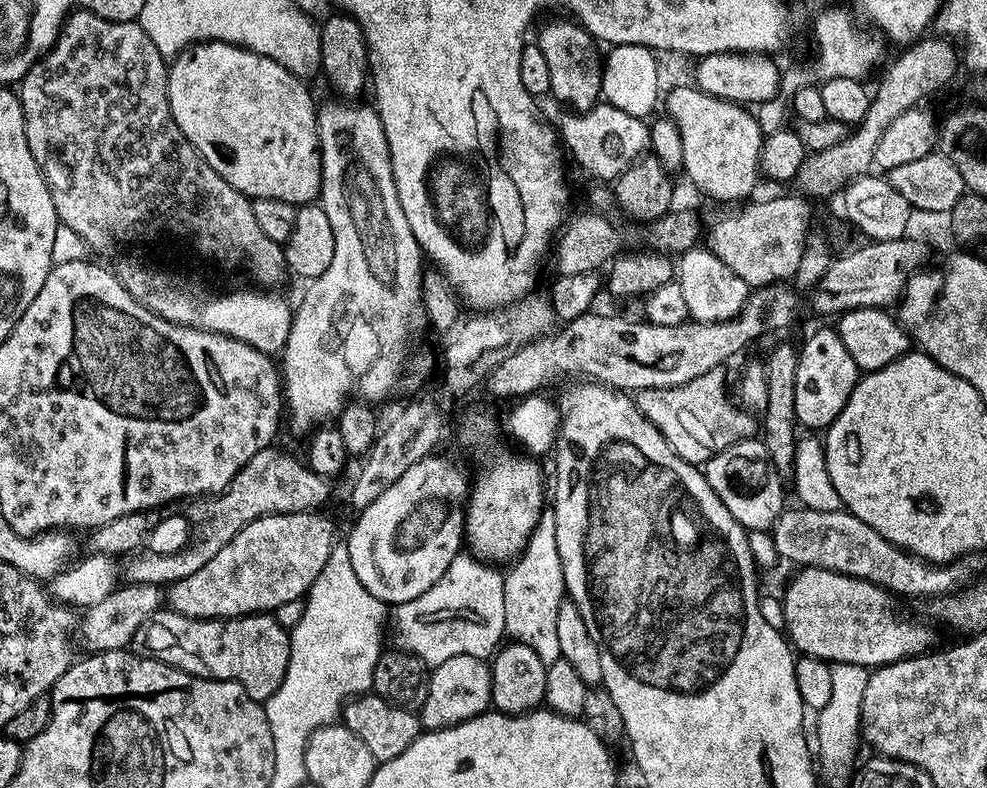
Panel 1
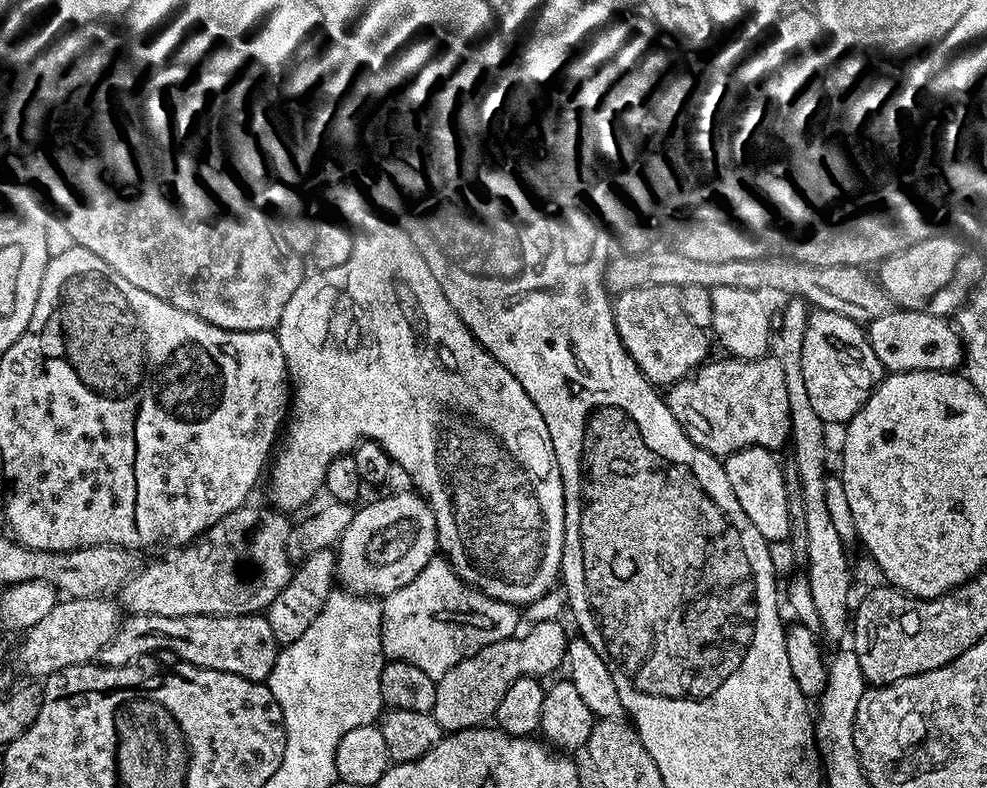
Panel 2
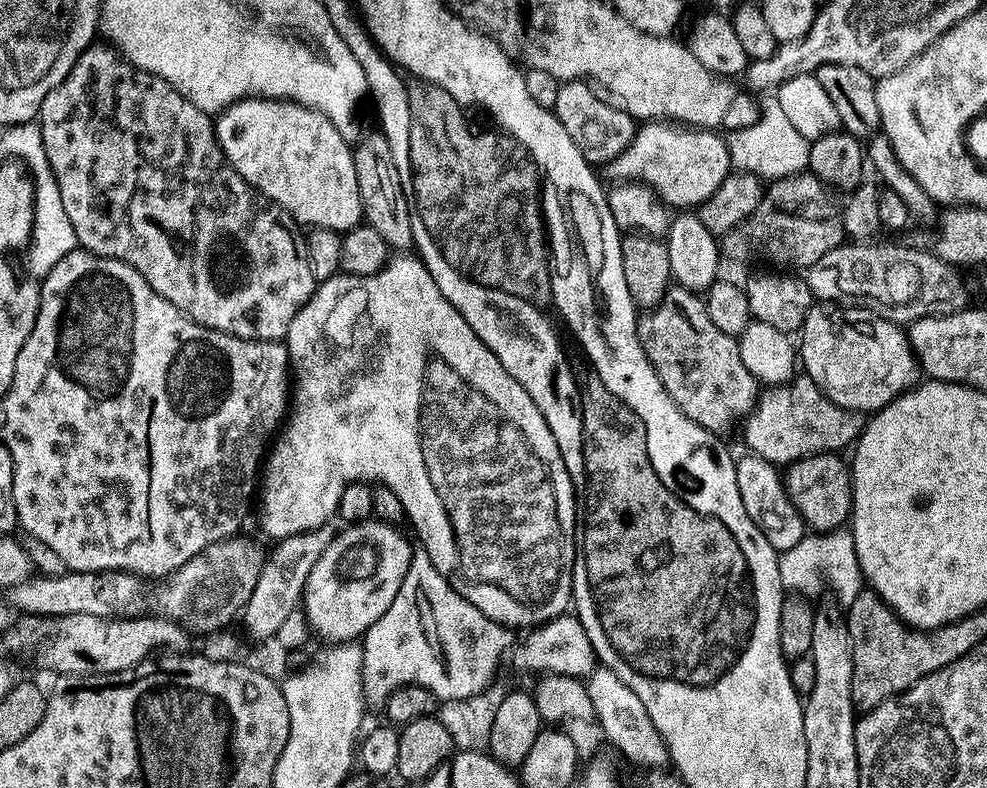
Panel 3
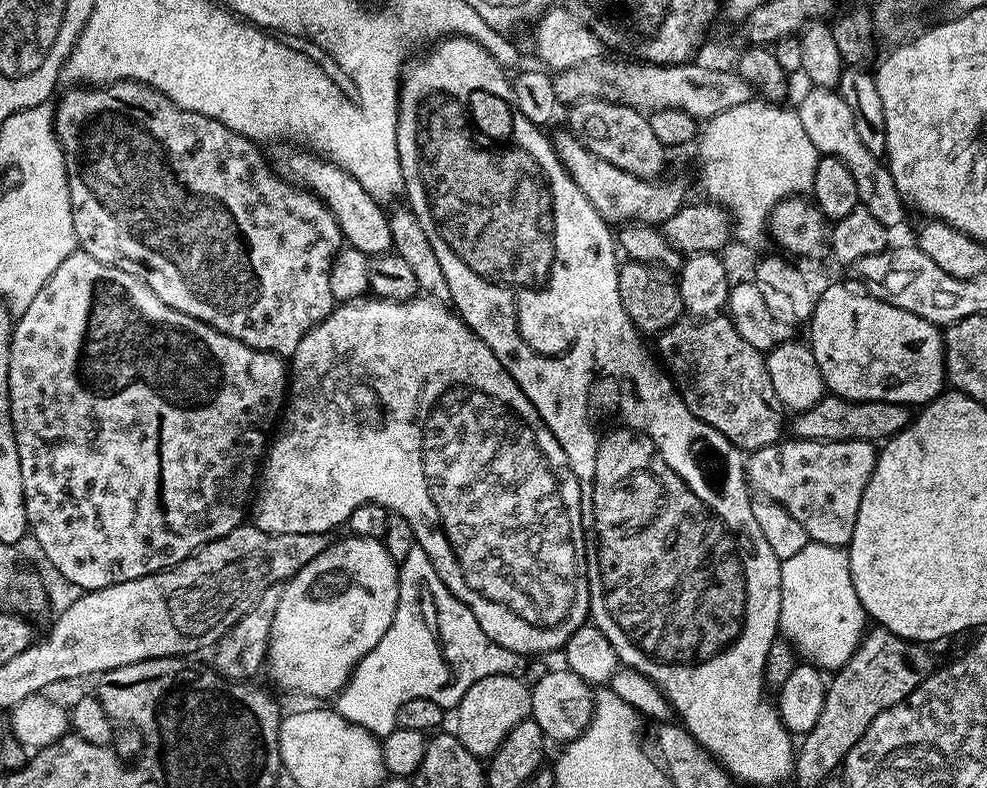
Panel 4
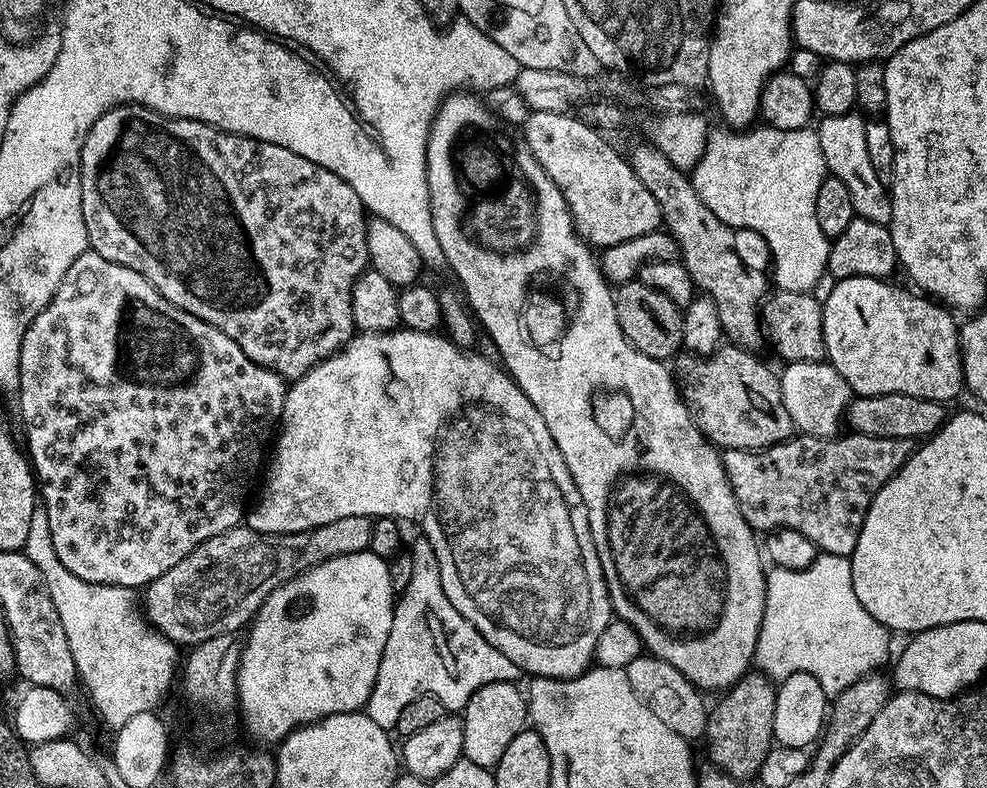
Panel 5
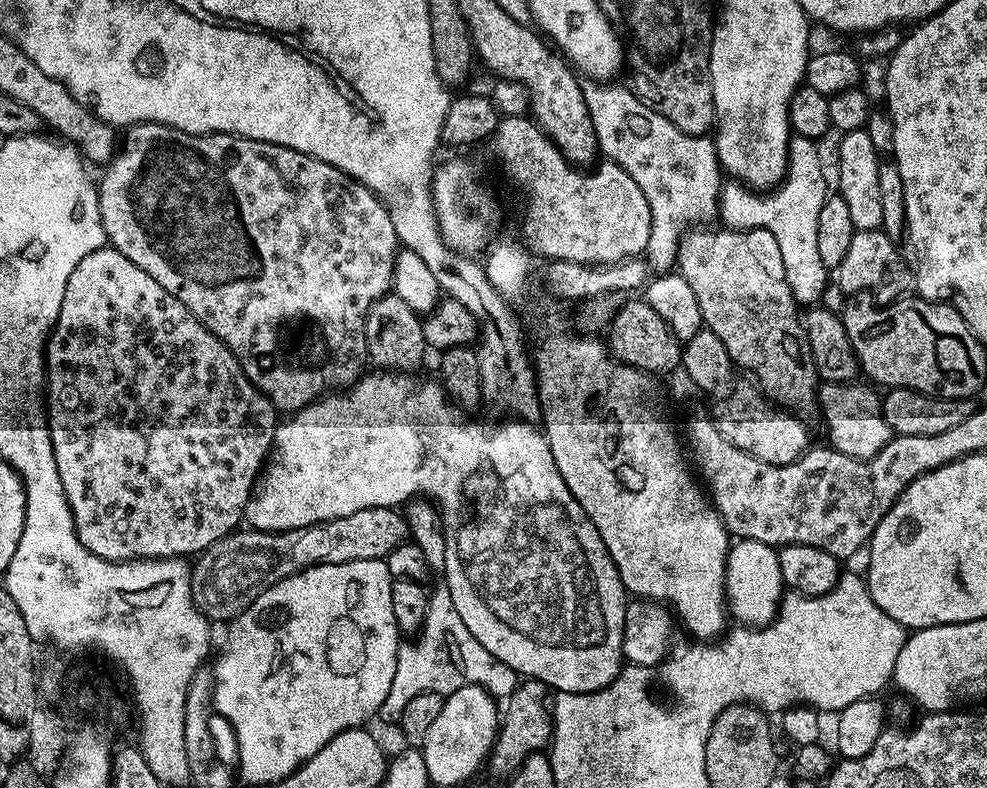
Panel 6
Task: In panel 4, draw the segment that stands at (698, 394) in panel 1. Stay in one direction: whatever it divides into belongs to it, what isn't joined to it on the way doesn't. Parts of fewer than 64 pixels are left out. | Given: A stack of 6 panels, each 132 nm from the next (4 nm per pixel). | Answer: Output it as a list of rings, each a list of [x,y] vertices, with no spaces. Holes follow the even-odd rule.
[[[825,394],[810,410],[795,413],[790,420],[790,432],[797,440],[871,440],[883,442],[908,425],[909,405],[898,402],[847,400]]]

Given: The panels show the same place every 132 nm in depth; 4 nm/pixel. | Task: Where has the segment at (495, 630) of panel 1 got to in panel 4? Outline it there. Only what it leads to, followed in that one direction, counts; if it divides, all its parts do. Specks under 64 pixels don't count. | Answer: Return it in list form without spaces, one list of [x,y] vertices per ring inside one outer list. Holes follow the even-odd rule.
[[[419,546],[399,561],[398,606],[390,630],[382,642],[358,662],[348,685],[336,693],[334,709],[350,723],[364,727],[372,736],[383,738],[396,729],[398,710],[410,698],[430,698],[445,710],[462,702],[474,682],[490,675],[523,677],[529,661],[516,652],[498,646],[478,626],[478,618],[438,578],[438,570]]]

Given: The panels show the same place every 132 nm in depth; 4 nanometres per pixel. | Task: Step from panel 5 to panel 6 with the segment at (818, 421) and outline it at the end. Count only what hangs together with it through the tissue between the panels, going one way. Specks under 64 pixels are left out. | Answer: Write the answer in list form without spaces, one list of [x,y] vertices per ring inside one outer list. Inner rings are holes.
[[[849,382],[846,384],[825,383],[818,392],[818,409],[824,415],[824,424],[828,427],[827,440],[831,447],[837,448],[842,454],[850,454],[854,458],[868,460],[886,442],[892,439],[892,427],[886,422],[882,411],[882,400],[875,396],[867,383]]]

